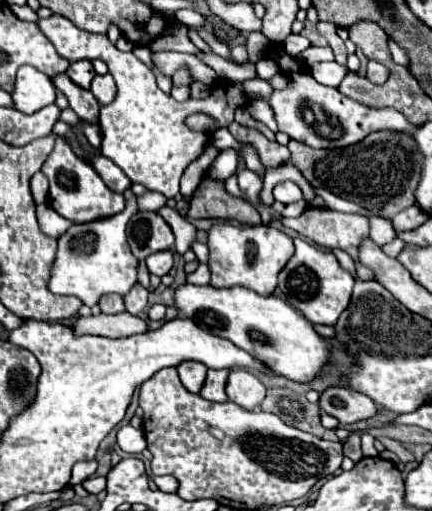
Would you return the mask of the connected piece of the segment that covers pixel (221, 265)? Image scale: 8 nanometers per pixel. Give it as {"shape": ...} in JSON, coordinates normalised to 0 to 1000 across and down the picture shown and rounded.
{"shape":[[[498,436],[484,452],[484,530],[488,530],[488,562],[572,562],[600,577],[627,577],[641,562],[641,538],[664,519],[674,499],[683,495],[678,468],[655,452],[632,448],[623,440],[535,440],[535,436]]]}

